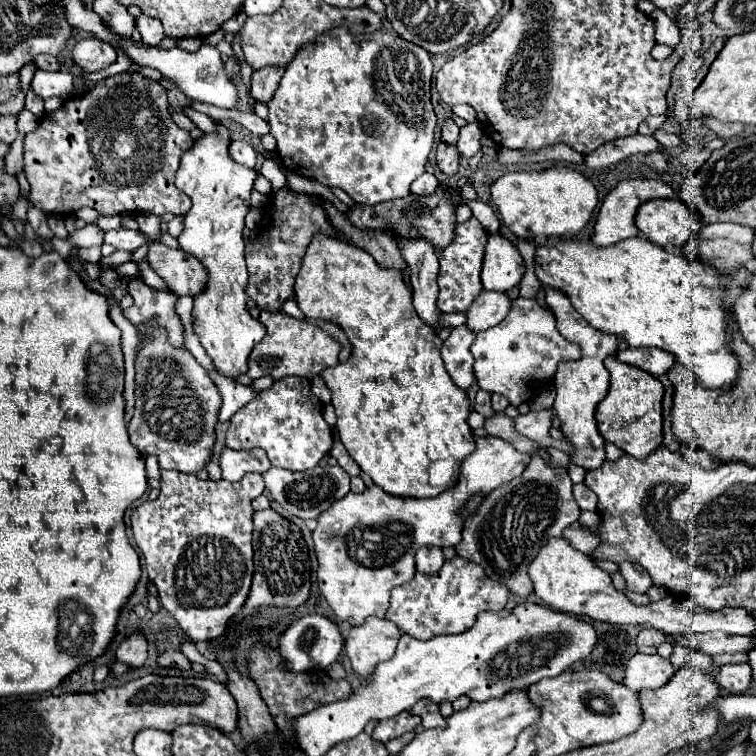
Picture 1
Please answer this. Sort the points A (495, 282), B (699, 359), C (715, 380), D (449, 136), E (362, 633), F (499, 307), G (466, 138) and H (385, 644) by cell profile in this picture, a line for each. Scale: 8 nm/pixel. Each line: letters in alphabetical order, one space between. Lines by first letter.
A
B C
D
E H
F
G

